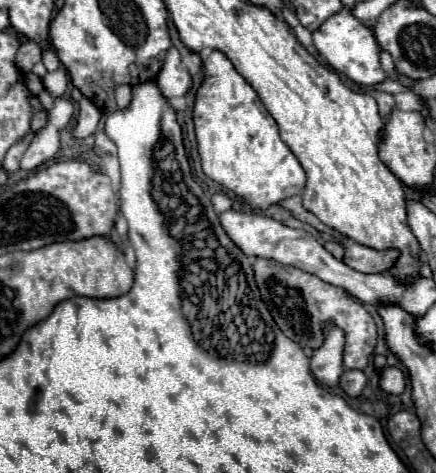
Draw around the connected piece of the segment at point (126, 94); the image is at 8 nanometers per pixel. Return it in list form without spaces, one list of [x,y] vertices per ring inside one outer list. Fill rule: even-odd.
[[[127,84],[117,86],[117,90],[115,90],[115,100],[117,100],[117,106],[119,106],[119,108],[127,108],[127,106],[129,106],[129,100],[131,100],[131,88],[129,88]]]

